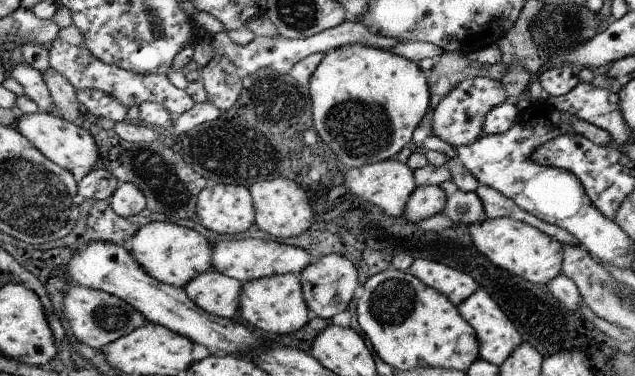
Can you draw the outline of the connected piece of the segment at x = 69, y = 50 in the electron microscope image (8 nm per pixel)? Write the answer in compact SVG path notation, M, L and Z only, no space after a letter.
M57 38L49 47L49 66L63 76L75 88L79 90L101 90L115 100L119 100L127 109L134 105L151 102L163 106L173 116L184 114L196 103L185 90L179 90L171 84L165 73L140 74L130 72L116 65L103 63L95 58L87 48L82 46L71 46L65 40Z

